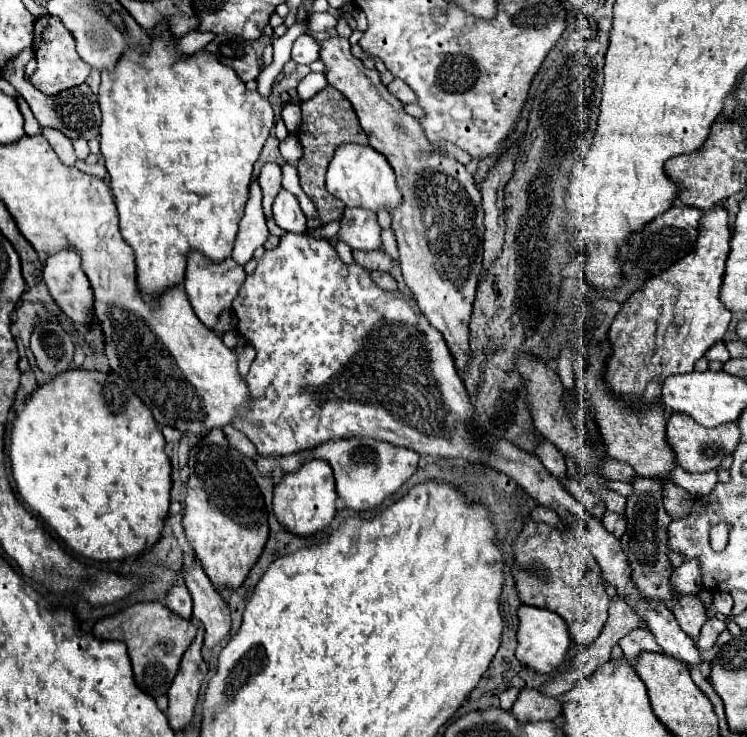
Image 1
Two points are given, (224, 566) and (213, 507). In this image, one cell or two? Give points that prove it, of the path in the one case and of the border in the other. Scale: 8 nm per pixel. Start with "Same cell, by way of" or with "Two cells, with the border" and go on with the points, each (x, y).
Same cell, by way of (214, 559), (201, 550)

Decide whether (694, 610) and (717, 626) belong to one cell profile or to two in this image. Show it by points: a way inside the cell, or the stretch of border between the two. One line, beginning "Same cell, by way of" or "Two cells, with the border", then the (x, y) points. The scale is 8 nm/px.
Two cells, with the border (696, 641), (696, 639), (699, 639), (701, 628), (703, 628), (704, 623), (707, 622), (708, 618)

